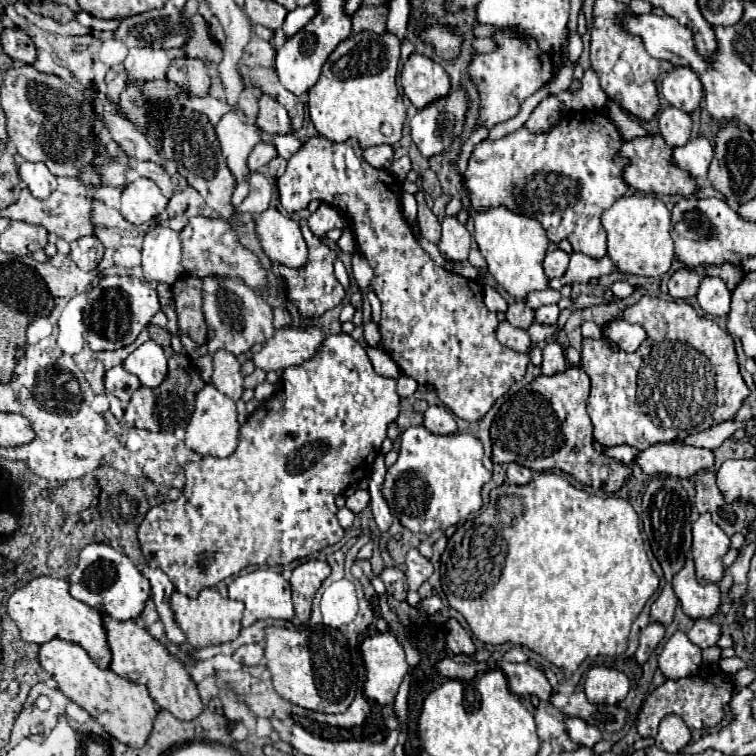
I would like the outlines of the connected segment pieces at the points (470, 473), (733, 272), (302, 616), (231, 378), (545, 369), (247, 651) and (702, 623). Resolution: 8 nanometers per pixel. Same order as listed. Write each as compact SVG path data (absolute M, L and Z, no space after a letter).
M424 425L408 427L400 435L400 455L398 461L388 467L384 485L382 485L382 497L386 499L392 515L398 517L398 521L412 533L434 533L438 529L448 529L450 525L456 525L462 517L476 513L482 507L482 495L480 489L484 483L492 479L492 473L482 465L482 441L474 437L472 433L452 433L452 435L434 435Z
M720 265L720 267L706 267L706 273L710 277L720 277L730 291L736 289L736 285L744 279L744 271L736 269L734 265Z
M310 559L292 571L290 585L292 585L292 603L296 609L296 617L292 623L296 627L310 621L312 599L328 575L330 575L328 563L316 559Z
M216 351L214 353L212 385L234 401L238 401L242 397L244 375L242 375L242 365L236 359L236 355L232 355L228 351Z
M550 341L546 343L546 347L542 349L542 373L544 375L554 375L554 373L560 373L566 369L566 359L564 359L564 351L560 347L560 343L556 341Z
M242 645L234 655L232 655L238 663L242 663L242 665L260 665L262 663L262 659L264 659L264 649L262 649L262 645Z
M696 619L694 627L688 633L688 639L700 649L712 647L718 641L718 637L720 637L720 627L710 619Z

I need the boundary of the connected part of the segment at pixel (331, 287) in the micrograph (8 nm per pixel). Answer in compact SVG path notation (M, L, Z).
M302 219L300 221L300 229L302 229L302 235L306 239L306 245L308 245L308 265L302 267L302 269L288 269L288 267L282 267L282 265L274 265L274 273L276 275L282 275L288 283L290 283L290 299L298 305L298 311L306 317L320 317L324 311L336 307L342 303L346 291L344 287L340 285L340 281L336 279L334 275L334 259L336 259L336 253L326 247L308 227L308 221Z

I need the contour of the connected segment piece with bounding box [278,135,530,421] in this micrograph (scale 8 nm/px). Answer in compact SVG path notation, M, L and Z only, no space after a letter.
M320 135L310 137L306 143L302 143L298 153L288 159L286 173L278 179L278 191L280 203L288 213L306 209L312 199L334 205L340 211L348 213L356 235L356 247L374 269L372 287L382 303L382 319L378 325L382 339L378 343L378 349L386 351L404 375L416 379L420 385L432 385L440 401L454 415L464 421L480 421L498 397L502 397L514 383L522 381L530 359L526 353L516 353L498 343L494 335L498 319L496 313L488 311L484 305L482 285L478 281L450 273L430 259L430 255L418 245L402 215L402 187L398 177L390 171L374 169L372 165L368 165L362 159L362 151L356 139L332 143L330 139Z

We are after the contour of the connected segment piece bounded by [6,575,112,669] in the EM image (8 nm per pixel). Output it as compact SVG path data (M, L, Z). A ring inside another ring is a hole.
M42 575L34 581L30 581L28 585L24 585L22 589L18 589L8 599L8 607L6 607L8 615L18 625L24 641L36 643L36 645L44 645L52 639L64 639L64 641L70 641L70 643L78 643L86 649L90 659L100 669L108 669L110 661L112 661L112 651L110 651L110 645L108 645L102 615L96 609L84 605L82 601L76 601L68 593L68 589L70 589L70 583L66 579L56 579L56 577Z

